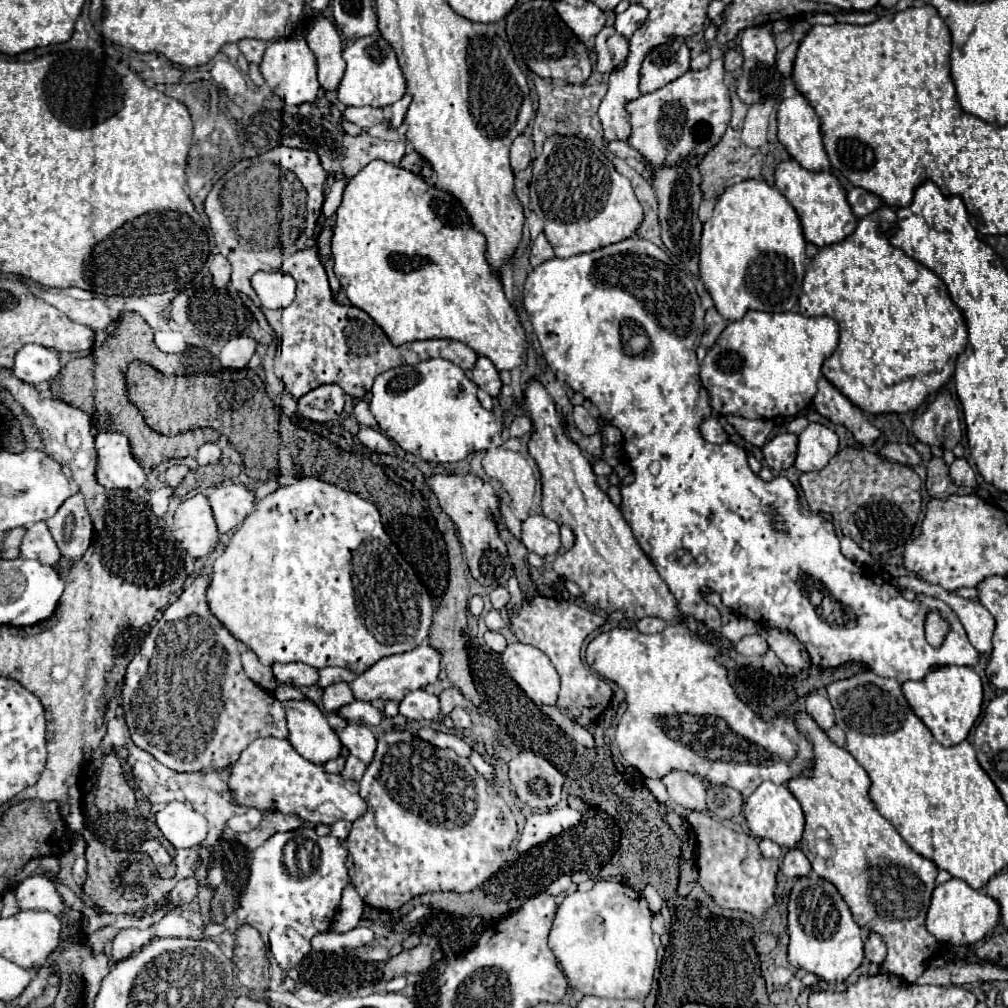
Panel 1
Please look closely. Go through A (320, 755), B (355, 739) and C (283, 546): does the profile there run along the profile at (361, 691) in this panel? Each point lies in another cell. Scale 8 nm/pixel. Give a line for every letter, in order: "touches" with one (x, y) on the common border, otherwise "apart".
A: apart
B: apart
C: touches (392, 655)

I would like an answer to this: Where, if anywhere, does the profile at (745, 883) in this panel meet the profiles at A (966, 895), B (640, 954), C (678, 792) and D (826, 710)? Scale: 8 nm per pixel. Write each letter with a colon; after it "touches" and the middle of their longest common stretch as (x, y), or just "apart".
A: apart
B: apart
C: touches (697, 811)
D: apart

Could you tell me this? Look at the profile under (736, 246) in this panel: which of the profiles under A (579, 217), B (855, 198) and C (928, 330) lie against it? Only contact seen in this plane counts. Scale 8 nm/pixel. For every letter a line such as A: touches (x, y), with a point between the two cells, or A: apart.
A: apart
B: apart
C: touches (802, 284)

